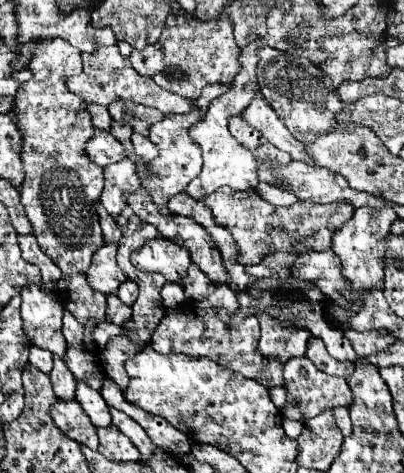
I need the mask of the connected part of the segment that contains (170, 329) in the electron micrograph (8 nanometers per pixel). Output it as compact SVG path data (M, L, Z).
M182 306L182 308L174 308L174 310L166 310L164 318L160 320L158 328L152 334L152 342L150 346L160 352L160 354L186 354L190 358L210 358L220 366L230 366L230 370L244 374L246 378L254 378L258 380L262 386L266 388L274 388L274 386L284 386L284 376L282 376L282 368L284 362L280 362L278 358L264 358L258 350L258 340L260 340L260 324L256 316L248 316L246 320L242 320L242 328L232 328L228 326L232 322L222 322L218 318L218 310L208 308L192 308L192 306Z

